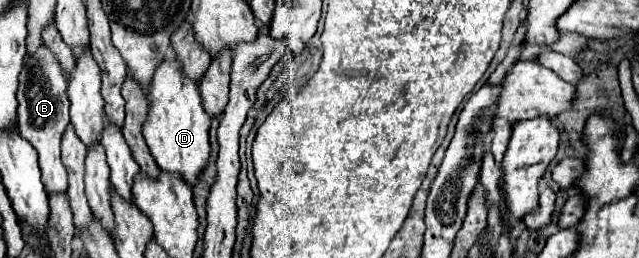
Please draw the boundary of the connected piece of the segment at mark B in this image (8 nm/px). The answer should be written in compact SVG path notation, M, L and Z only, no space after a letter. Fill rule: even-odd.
M43 45L41 51L31 59L25 59L19 83L19 135L27 139L39 153L39 167L43 175L43 185L49 195L67 193L67 171L61 163L61 135L69 127L69 99L67 99L67 81L59 71L59 63L53 53Z

